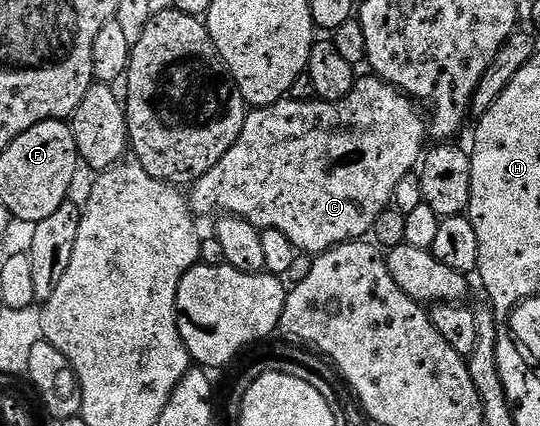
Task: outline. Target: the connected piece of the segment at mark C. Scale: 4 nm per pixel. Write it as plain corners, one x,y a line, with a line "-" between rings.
377,75
369,76
359,76
358,82
354,84
354,89
343,101
283,99
274,105
251,108
246,115
244,131
240,135
240,139
236,139
236,143
228,151
228,155
224,155
224,159
220,159
220,163
216,163
216,167
212,167
212,171
208,171
200,180
194,182
189,190
190,208
198,215
214,213
217,209
223,209
221,211
223,214
243,217
245,221
253,221
261,230
279,229
284,231
284,235
288,235
288,239
292,239
294,248
303,254
327,253
335,245
344,245
348,241
365,238
373,230
376,219
380,219
382,212
393,202
394,192
400,179
404,179
404,175
415,172
416,166
423,160
424,150
427,148
426,141
428,142
428,125
423,114
422,117
418,114
418,109
414,106
417,104
402,90
391,85
389,81

